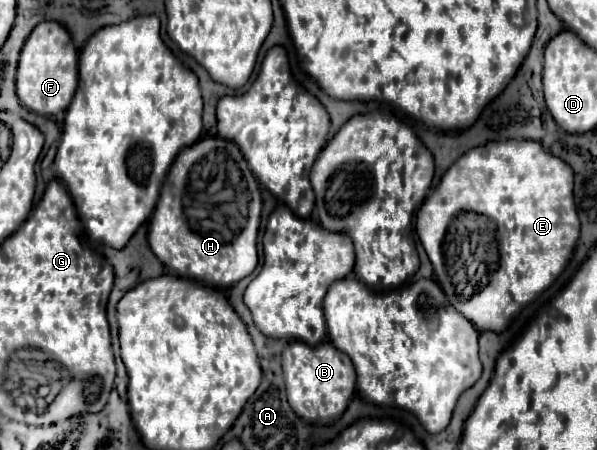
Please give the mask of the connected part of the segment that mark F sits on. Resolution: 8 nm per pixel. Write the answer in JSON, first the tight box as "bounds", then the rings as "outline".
{"bounds":[16,21,78,117],"outline":[[[56,21],[38,23],[32,29],[20,53],[16,73],[16,95],[20,103],[38,115],[54,117],[68,109],[74,97],[76,83],[78,83],[78,53],[76,47],[72,45],[68,31]]]}

